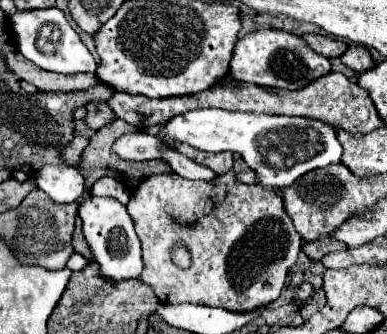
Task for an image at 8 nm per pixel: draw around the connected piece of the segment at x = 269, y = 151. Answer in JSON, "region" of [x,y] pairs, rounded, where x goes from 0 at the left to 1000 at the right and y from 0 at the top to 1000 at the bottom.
{"region":[[[506,326],[455,344],[434,368],[413,374],[413,398],[403,410],[419,446],[439,446],[450,428],[486,428],[517,452],[620,458],[646,506],[667,518],[667,548],[693,566],[729,566],[806,506],[879,488],[889,452],[868,410],[868,386],[837,362],[734,344],[605,338],[579,326]]]}

